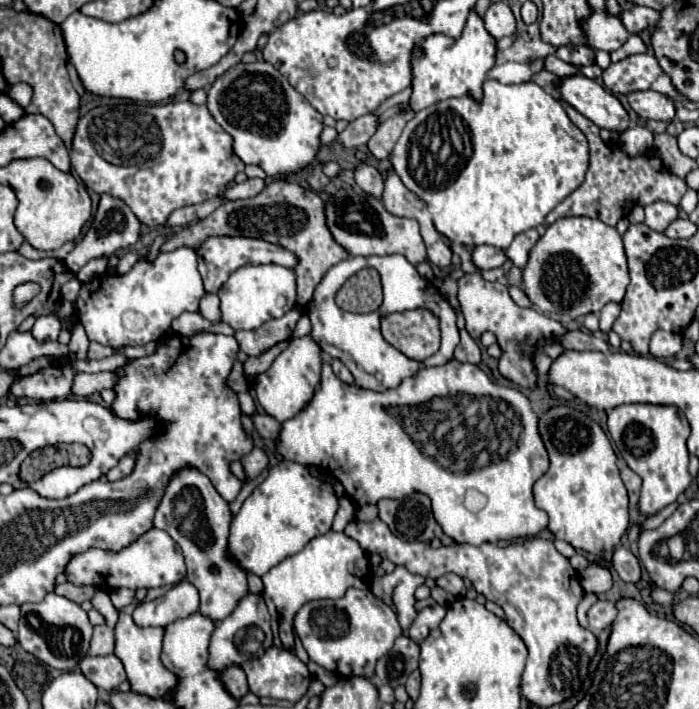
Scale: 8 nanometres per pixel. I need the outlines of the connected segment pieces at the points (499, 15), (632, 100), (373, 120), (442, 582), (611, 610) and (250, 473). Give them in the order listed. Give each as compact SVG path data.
M506 2L490 4L490 8L488 8L486 16L484 16L484 26L486 26L488 34L494 40L500 40L504 36L514 36L516 22L514 22L510 6Z
M632 92L628 94L630 108L646 120L672 120L674 118L674 100L660 92Z
M364 114L358 120L350 122L350 126L338 134L338 140L346 148L364 148L366 142L376 132L376 128L378 128L378 116L376 114Z
M444 574L444 576L440 576L440 578L436 580L436 584L438 584L440 588L444 588L446 592L450 592L452 596L456 596L456 598L466 596L466 586L464 586L462 578L456 576L456 574Z
M598 600L590 610L588 610L588 620L590 620L590 630L592 632L602 632L604 628L610 628L614 622L618 610L612 602L608 600Z
M254 448L252 452L248 452L246 456L242 456L242 466L244 472L248 476L248 480L254 480L260 476L260 472L268 466L268 454L262 448Z

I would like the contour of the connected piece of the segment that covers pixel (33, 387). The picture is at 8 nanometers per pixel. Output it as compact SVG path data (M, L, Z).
M70 364L58 368L50 366L46 370L40 370L32 376L20 378L12 384L10 394L16 398L34 398L34 400L64 400L70 394L72 388L74 370Z

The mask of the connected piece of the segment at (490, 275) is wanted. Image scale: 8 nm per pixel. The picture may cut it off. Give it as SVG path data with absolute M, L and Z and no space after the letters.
M507 259L503 266L501 266L498 270L479 270L479 274L487 281L505 281L507 280L506 274L513 266L512 261Z

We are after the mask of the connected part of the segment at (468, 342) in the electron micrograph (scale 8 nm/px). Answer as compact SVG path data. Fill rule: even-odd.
M462 330L460 332L460 344L456 346L456 352L454 352L454 358L458 362L468 362L468 364L480 364L480 346L476 344L476 340L466 332Z

